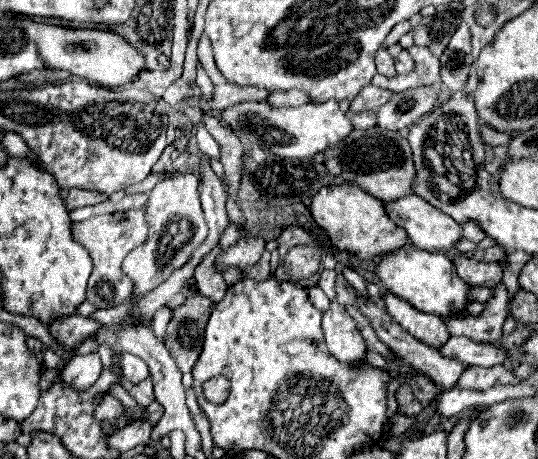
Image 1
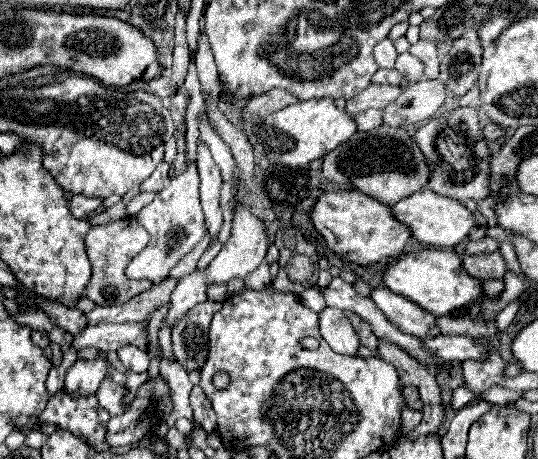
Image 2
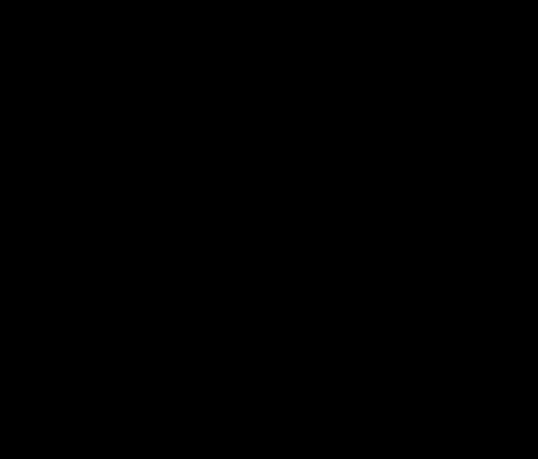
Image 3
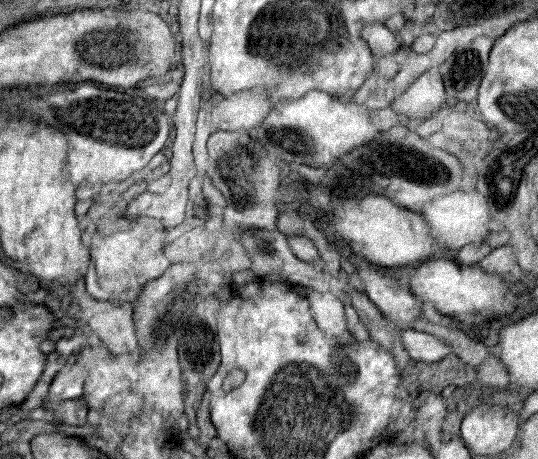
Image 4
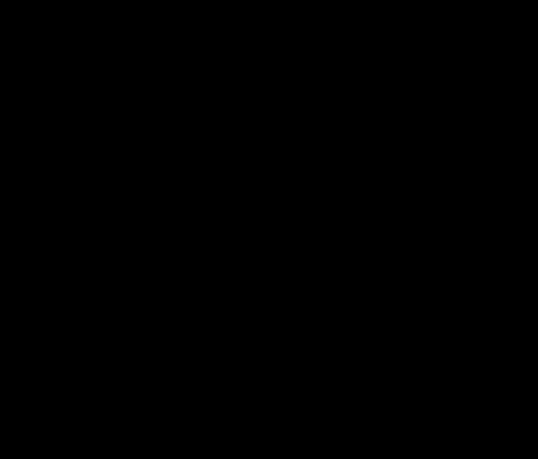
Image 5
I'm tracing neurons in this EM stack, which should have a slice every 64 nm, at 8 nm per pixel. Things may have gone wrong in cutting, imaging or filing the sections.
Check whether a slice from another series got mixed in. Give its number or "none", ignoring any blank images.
none

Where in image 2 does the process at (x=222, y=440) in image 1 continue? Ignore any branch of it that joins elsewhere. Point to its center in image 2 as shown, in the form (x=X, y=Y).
(x=317, y=408)

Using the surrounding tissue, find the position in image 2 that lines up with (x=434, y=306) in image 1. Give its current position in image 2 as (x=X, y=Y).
(x=432, y=305)

